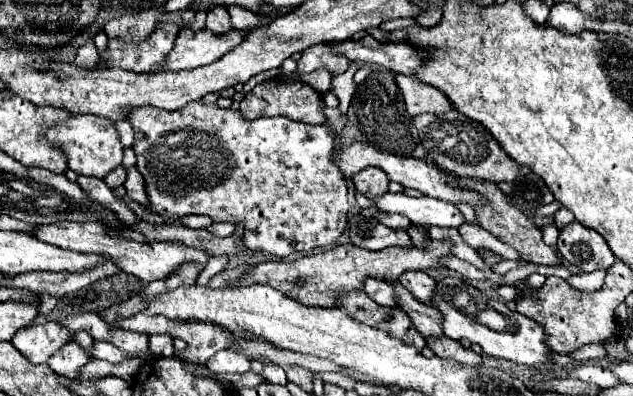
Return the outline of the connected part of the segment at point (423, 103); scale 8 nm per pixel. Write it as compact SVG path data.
M399 74L395 80L403 92L403 102L411 116L419 116L425 112L441 116L447 110L453 110L451 100L439 88L421 82L417 76L407 78L407 76Z

